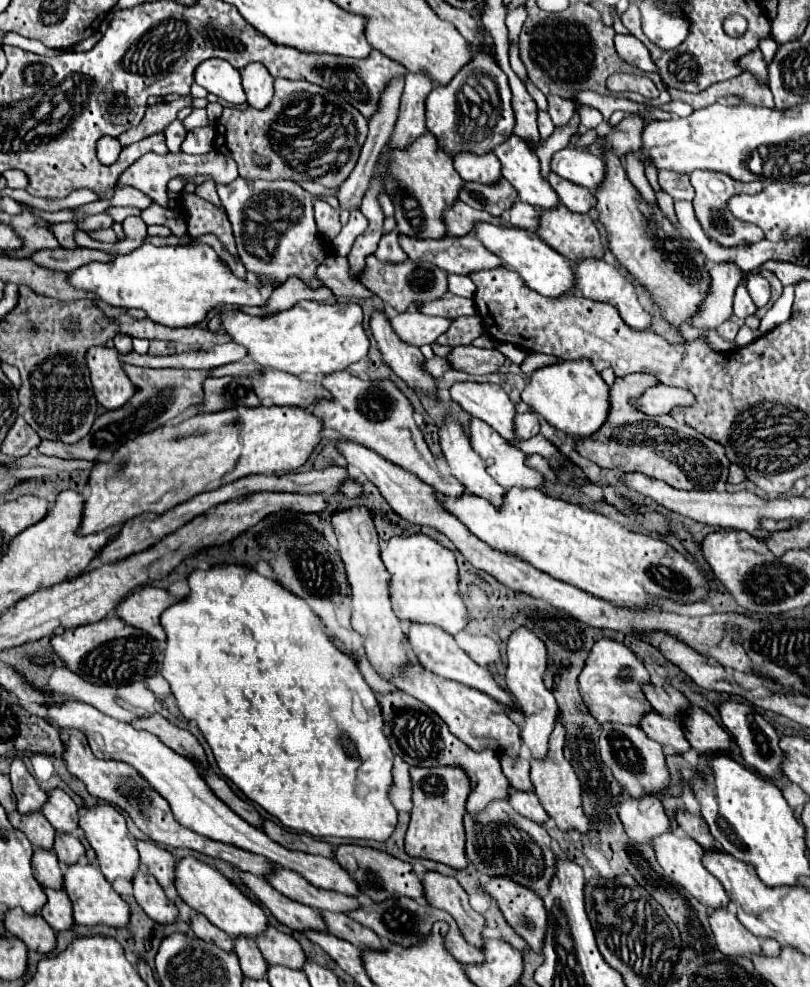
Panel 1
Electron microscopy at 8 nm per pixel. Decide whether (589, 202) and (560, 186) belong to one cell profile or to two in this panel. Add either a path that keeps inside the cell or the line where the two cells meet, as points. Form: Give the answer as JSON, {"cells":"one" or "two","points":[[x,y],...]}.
{"cells":"one","points":[[575,204]]}

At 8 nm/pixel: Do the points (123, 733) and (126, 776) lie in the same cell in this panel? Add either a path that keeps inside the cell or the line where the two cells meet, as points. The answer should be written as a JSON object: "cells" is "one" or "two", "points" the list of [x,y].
{"cells":"two","points":[[60,731],[64,729],[80,730],[87,737],[89,746],[97,758],[116,760],[133,766],[167,800],[177,822],[187,828]]}

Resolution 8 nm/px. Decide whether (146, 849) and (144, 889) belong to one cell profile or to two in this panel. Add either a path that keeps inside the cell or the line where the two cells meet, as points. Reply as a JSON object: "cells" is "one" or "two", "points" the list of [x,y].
{"cells":"two","points":[[142,867],[145,868],[149,874],[152,874],[155,877],[155,880],[157,880],[157,882],[164,889]]}

